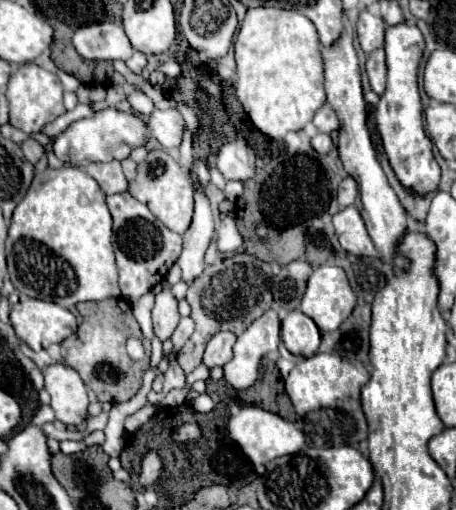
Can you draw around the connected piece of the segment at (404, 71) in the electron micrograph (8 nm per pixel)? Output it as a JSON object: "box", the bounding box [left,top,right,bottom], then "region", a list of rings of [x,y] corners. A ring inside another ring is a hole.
{"box":[376,23,440,195],"region":[[[400,23],[386,29],[386,67],[388,67],[388,85],[380,97],[376,115],[376,127],[386,157],[392,165],[396,179],[410,191],[418,195],[428,195],[438,189],[440,183],[440,165],[432,155],[432,141],[424,133],[422,121],[422,103],[418,91],[418,65],[424,51],[424,37],[416,25]]]}

